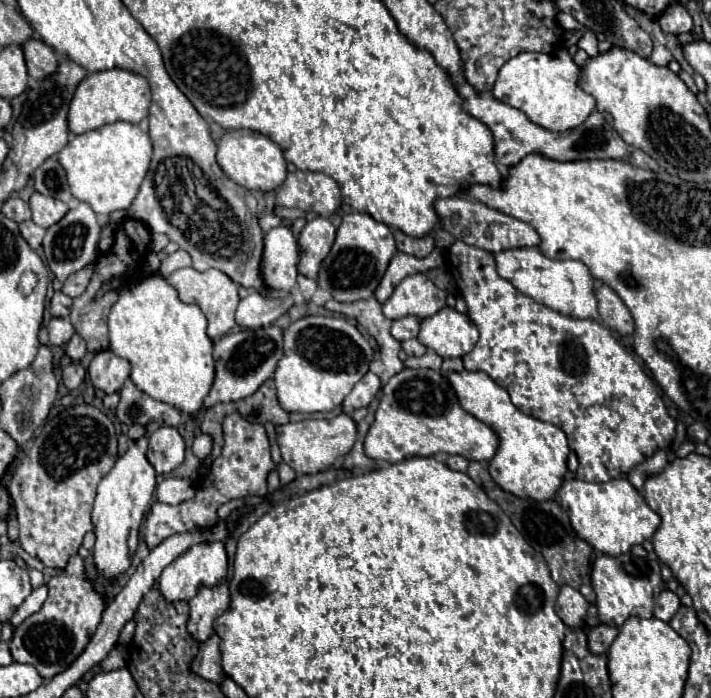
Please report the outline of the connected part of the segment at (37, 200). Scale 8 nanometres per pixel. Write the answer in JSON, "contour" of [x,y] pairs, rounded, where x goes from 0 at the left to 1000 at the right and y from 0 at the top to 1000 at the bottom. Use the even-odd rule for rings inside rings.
{"contour":[[[45,277],[39,294],[45,299],[45,317],[62,328],[82,319],[96,302],[96,294],[87,291],[84,285],[73,285],[56,277]]]}

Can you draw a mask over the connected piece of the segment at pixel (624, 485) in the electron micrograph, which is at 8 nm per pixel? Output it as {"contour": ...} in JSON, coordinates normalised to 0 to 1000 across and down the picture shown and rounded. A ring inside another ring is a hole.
{"contour":[[[872,683],[852,692],[824,692],[816,686],[799,686],[785,703],[788,723],[799,732],[802,749],[816,772],[827,775],[838,789],[852,795],[883,792],[889,781],[900,781],[914,772],[928,752],[928,741],[917,732],[906,712],[892,701],[892,695]]]}

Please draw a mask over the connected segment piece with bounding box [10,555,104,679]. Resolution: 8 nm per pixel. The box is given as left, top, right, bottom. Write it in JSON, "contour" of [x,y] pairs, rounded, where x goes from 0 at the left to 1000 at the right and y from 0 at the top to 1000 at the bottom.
{"contour":[[[104,795],[96,804],[90,821],[68,832],[68,858],[59,872],[42,881],[14,918],[14,936],[25,950],[42,950],[62,973],[73,973],[101,953],[101,947],[118,933],[129,907],[135,904],[146,875],[146,858],[132,847],[129,835],[118,827],[118,801]]]}

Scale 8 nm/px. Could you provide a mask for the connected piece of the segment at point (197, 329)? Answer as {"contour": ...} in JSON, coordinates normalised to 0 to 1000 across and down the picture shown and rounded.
{"contour":[[[214,394],[200,400],[194,408],[169,417],[169,428],[160,434],[155,454],[155,500],[180,514],[186,523],[183,543],[197,554],[197,560],[208,563],[214,572],[236,577],[248,583],[256,595],[276,595],[287,580],[287,572],[301,549],[304,529],[298,514],[298,489],[290,480],[290,454],[276,437],[259,437],[250,428],[250,420],[242,408],[236,408],[225,394]]]}

